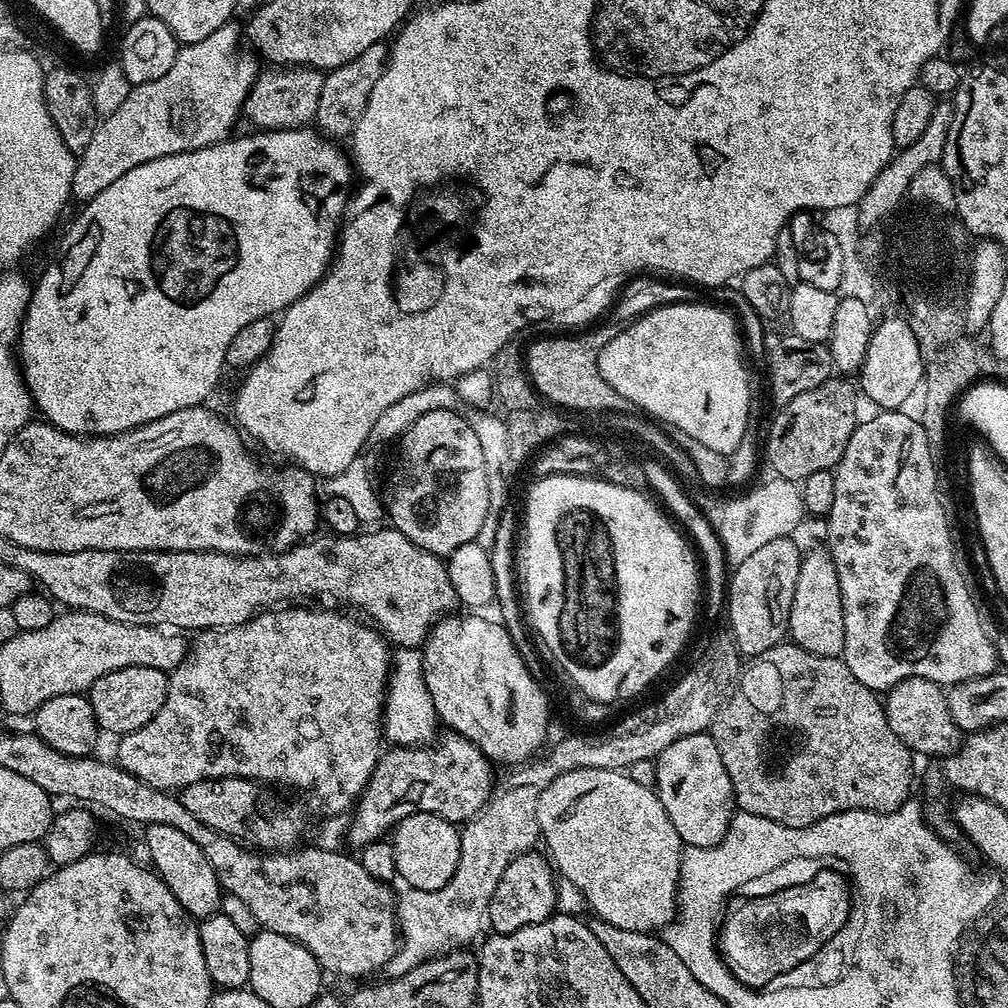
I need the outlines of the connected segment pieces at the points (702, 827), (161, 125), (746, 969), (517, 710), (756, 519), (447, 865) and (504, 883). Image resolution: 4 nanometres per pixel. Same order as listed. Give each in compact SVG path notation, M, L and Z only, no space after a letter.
M708 732L686 734L686 738L670 742L670 746L666 746L666 750L662 750L662 754L656 757L655 769L654 791L659 796L662 806L666 806L666 814L670 814L670 822L674 822L674 830L678 830L681 845L689 848L718 846L718 842L726 838L726 830L737 811L737 806L730 774L726 774L726 766L722 766L722 754L718 754L718 746L711 734Z
M223 24L210 38L183 45L177 51L174 66L162 78L133 86L122 106L97 123L94 138L78 154L72 179L73 201L92 200L110 182L118 182L126 170L134 170L142 162L154 162L154 158L166 158L166 154L200 150L233 135L232 127L236 119L241 119L244 103L258 75L257 57L247 47L240 48L242 32L234 25Z
M835 867L821 868L824 869L814 873L809 880L792 884L789 888L780 888L769 896L740 894L727 901L718 928L718 951L721 960L738 982L742 982L747 988L766 988L770 982L794 970L794 966L798 966L803 960L809 960L811 956L818 954L818 950L822 950L822 946L842 929L851 912L850 881L843 871Z
M484 614L456 615L441 617L428 632L422 645L426 686L434 700L439 723L443 727L445 724L445 729L457 732L474 742L489 759L497 763L500 761L512 764L511 766L523 765L545 747L548 696L540 689L541 681L531 676L502 623L487 620Z
M771 479L757 488L749 487L745 496L736 496L733 500L718 505L713 512L707 513L708 520L716 531L716 537L720 539L725 561L729 565L746 562L746 558L750 558L750 554L758 554L758 550L762 550L766 542L774 542L774 538L785 535L784 519L787 518L788 512L784 508L803 509L799 487L793 481Z
M415 812L410 814L404 820L401 820L396 825L390 836L390 843L394 850L394 862L396 863L396 875L402 881L405 880L405 885L408 888L417 888L418 890L442 890L442 886L446 886L446 882L450 882L450 878L454 878L454 870L458 870L458 858L460 857L460 828L457 825L450 823L446 818L435 816L429 812Z
M529 850L513 856L506 870L502 870L502 878L498 882L498 890L494 890L494 898L490 898L487 923L492 924L493 933L510 934L514 930L522 930L522 926L530 926L534 922L542 922L547 916L557 911L556 890L558 876L547 855L539 851Z

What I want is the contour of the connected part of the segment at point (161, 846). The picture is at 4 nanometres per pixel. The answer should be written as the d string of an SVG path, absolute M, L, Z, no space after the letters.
M149 824L143 832L144 848L152 859L151 867L160 875L162 882L170 886L170 894L174 894L174 898L178 898L182 907L197 921L217 915L220 912L222 889L214 866L210 866L206 854L198 850L198 842L193 842L188 835L182 834L182 830L174 826Z

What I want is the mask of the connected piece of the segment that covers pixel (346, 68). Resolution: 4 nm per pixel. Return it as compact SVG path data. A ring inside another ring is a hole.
M381 42L370 46L370 50L362 50L362 54L358 54L358 58L331 69L325 75L322 82L322 98L318 98L318 110L314 121L315 127L325 137L351 137L353 130L356 129L358 118L362 118L362 114L366 110L366 102L370 102L370 90L374 90L378 78L382 78L382 70L388 63L389 55L389 45Z

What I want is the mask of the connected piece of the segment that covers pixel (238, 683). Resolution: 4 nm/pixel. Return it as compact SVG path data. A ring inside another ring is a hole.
M280 606L275 610L265 610L258 612L251 616L244 624L239 624L233 628L222 628L219 630L204 630L199 633L200 636L190 644L190 651L184 661L179 664L177 668L172 669L168 677L168 693L166 694L166 702L162 702L162 710L158 710L158 714L154 714L154 718L150 718L150 722L146 722L146 726L142 726L138 730L128 732L125 736L119 737L116 748L115 759L118 761L120 767L126 769L130 774L134 774L134 778L138 778L142 782L146 782L155 788L163 788L165 790L179 790L190 786L199 780L217 780L220 776L243 776L245 780L253 782L263 782L265 780L268 784L285 784L288 788L312 788L312 796L320 803L322 813L329 817L338 815L340 813L347 813L349 809L355 805L360 798L360 793L364 791L364 787L368 785L368 780L372 776L373 770L376 769L376 761L382 755L382 721L384 718L384 704L385 693L388 687L389 673L390 673L390 645L379 631L371 623L365 622L363 619L355 620L352 616L343 616L340 612L335 612L332 608L304 608L308 606Z

